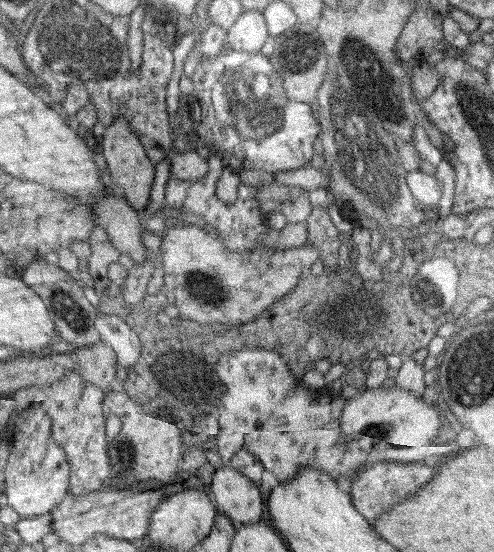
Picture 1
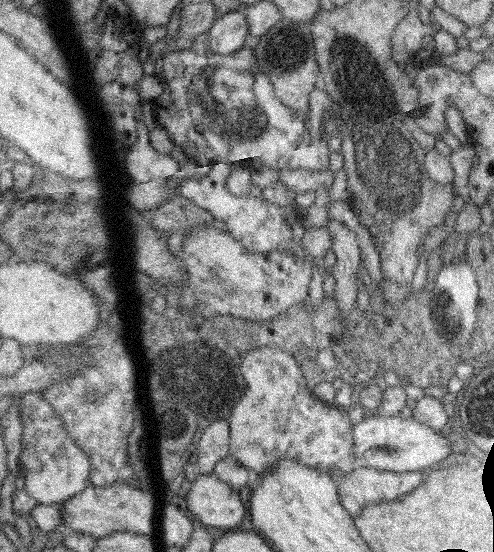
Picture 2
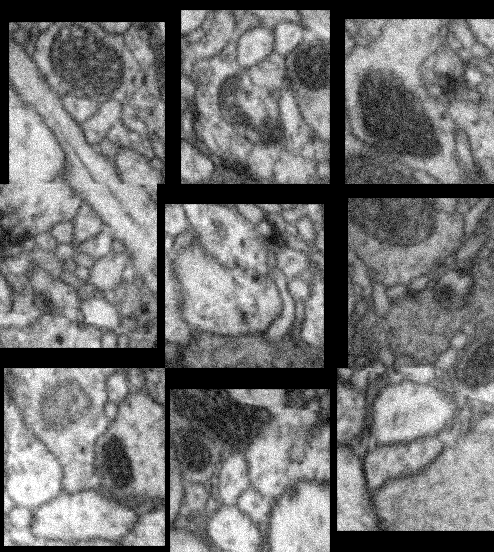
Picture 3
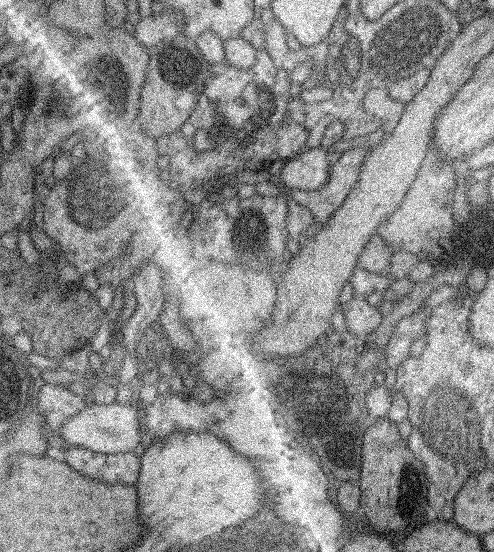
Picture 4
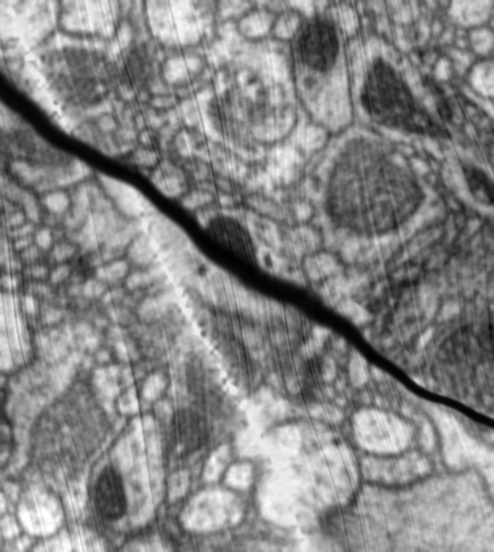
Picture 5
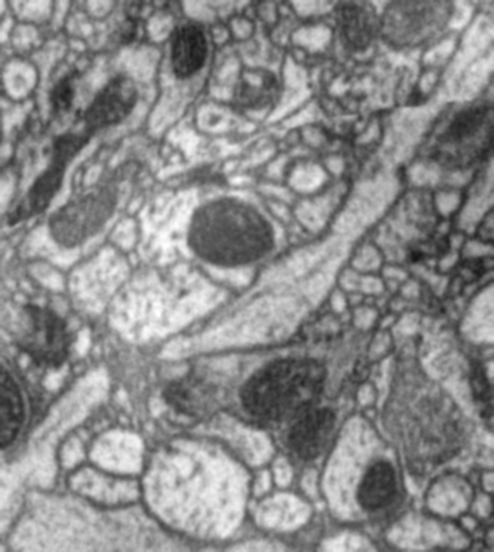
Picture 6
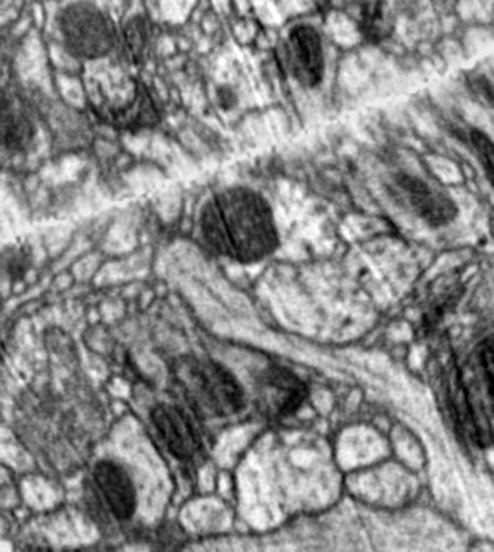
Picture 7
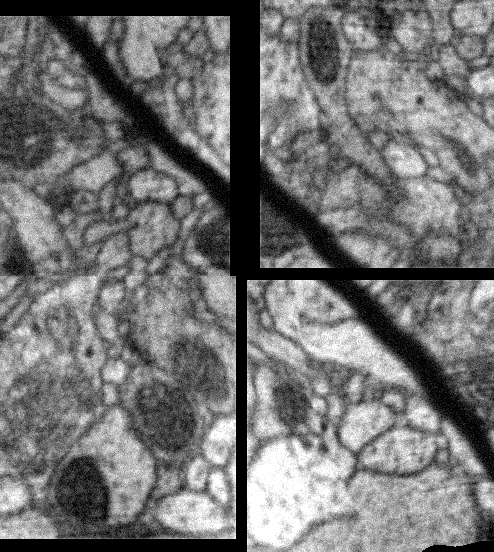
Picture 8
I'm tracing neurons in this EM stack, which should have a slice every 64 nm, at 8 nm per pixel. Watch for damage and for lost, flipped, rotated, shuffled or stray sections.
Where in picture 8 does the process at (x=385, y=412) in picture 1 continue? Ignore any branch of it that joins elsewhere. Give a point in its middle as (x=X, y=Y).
(x=367, y=421)

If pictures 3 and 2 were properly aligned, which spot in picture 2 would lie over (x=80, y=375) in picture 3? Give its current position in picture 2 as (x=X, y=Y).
(x=111, y=370)

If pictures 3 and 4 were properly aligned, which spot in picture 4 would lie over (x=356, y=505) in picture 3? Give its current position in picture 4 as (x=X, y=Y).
(x=145, y=503)

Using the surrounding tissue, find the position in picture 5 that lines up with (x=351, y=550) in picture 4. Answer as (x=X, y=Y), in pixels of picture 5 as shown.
(x=172, y=539)

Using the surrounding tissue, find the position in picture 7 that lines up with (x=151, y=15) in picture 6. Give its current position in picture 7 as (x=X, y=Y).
(x=345, y=14)

